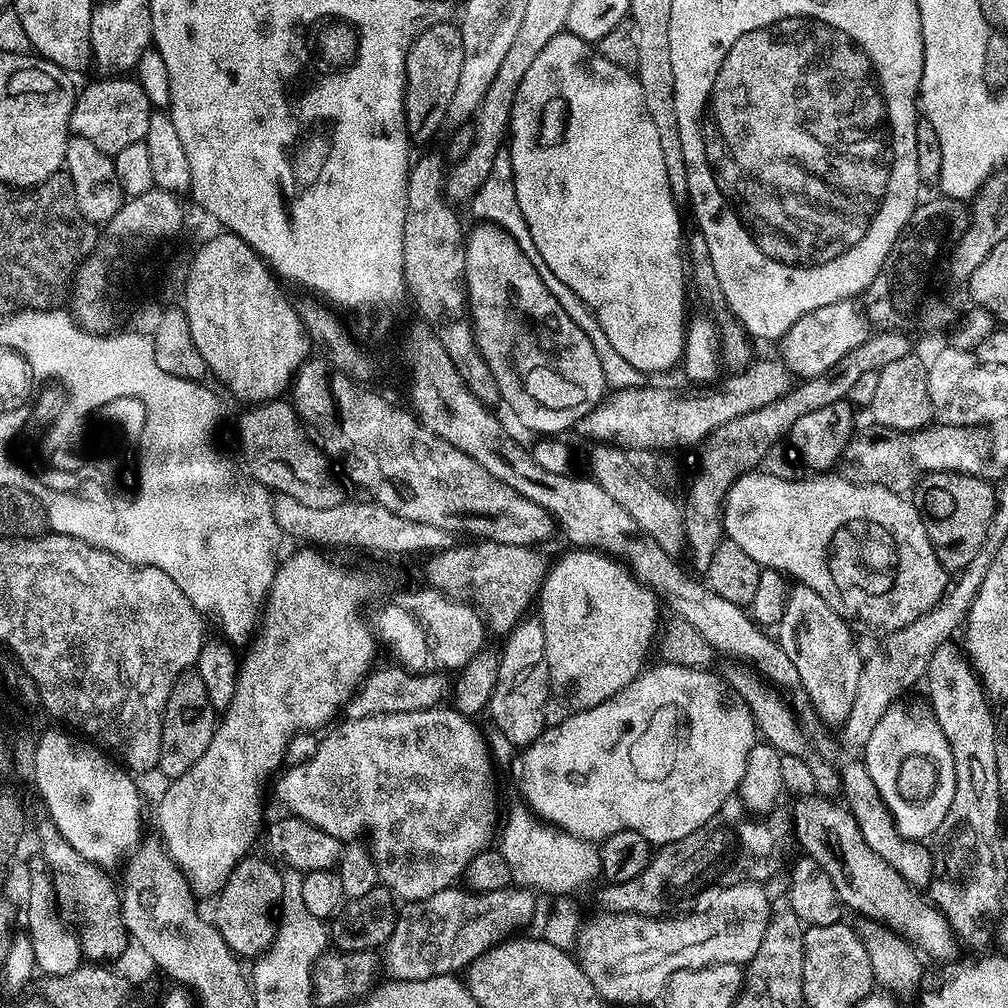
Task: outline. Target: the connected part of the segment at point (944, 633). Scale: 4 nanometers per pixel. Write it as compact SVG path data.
M981 559L972 560L962 570L956 581L945 585L944 593L935 607L926 614L920 615L914 622L899 630L887 633L883 637L880 660L861 665L858 686L855 688L854 706L851 707L850 717L841 727L842 742L852 754L861 753L870 734L874 732L874 726L881 718L885 710L899 697L898 692L912 685L919 677L927 673L928 662L936 649L942 644L959 625L959 628L967 619L970 606L977 596L980 584L982 584L984 564Z

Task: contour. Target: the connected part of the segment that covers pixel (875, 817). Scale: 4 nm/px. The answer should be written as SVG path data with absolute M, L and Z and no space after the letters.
M856 758L839 767L840 773L840 796L845 807L851 813L858 830L862 832L862 838L866 839L866 844L878 858L882 858L902 878L906 883L912 885L917 890L924 890L929 887L932 875L932 854L927 843L910 840L903 836L896 828L892 815L889 814L883 800L877 795L877 788L874 786L873 779L870 778L869 772L866 771L864 764Z

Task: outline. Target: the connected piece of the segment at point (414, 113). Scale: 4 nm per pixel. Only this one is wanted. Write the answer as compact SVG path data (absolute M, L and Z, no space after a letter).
M455 23L425 27L410 46L404 63L404 118L409 129L422 126L426 116L449 90L456 87L463 59L463 36Z

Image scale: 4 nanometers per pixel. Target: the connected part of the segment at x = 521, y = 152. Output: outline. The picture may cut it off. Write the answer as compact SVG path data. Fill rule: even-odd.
M561 34L550 38L542 50L538 50L534 62L526 69L520 85L513 98L508 129L512 141L506 145L506 151L512 163L512 181L514 194L520 207L520 219L523 227L528 227L528 236L536 247L535 255L540 255L539 263L546 269L547 275L565 284L590 311L596 315L600 323L600 332L608 339L608 344L629 364L640 372L664 372L681 363L686 347L686 328L684 332L684 276L679 272L680 260L672 256L672 240L668 235L672 232L672 220L660 213L660 204L652 193L652 176L648 173L648 148L640 141L640 131L646 128L646 115L643 106L643 93L637 77L627 68L614 66L614 62L606 62L598 54L591 51L580 52L586 48L582 38L571 34Z

